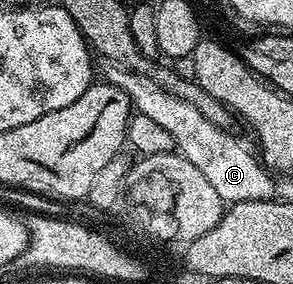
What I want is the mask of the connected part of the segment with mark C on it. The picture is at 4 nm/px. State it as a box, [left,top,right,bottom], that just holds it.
[106,65,276,204]

